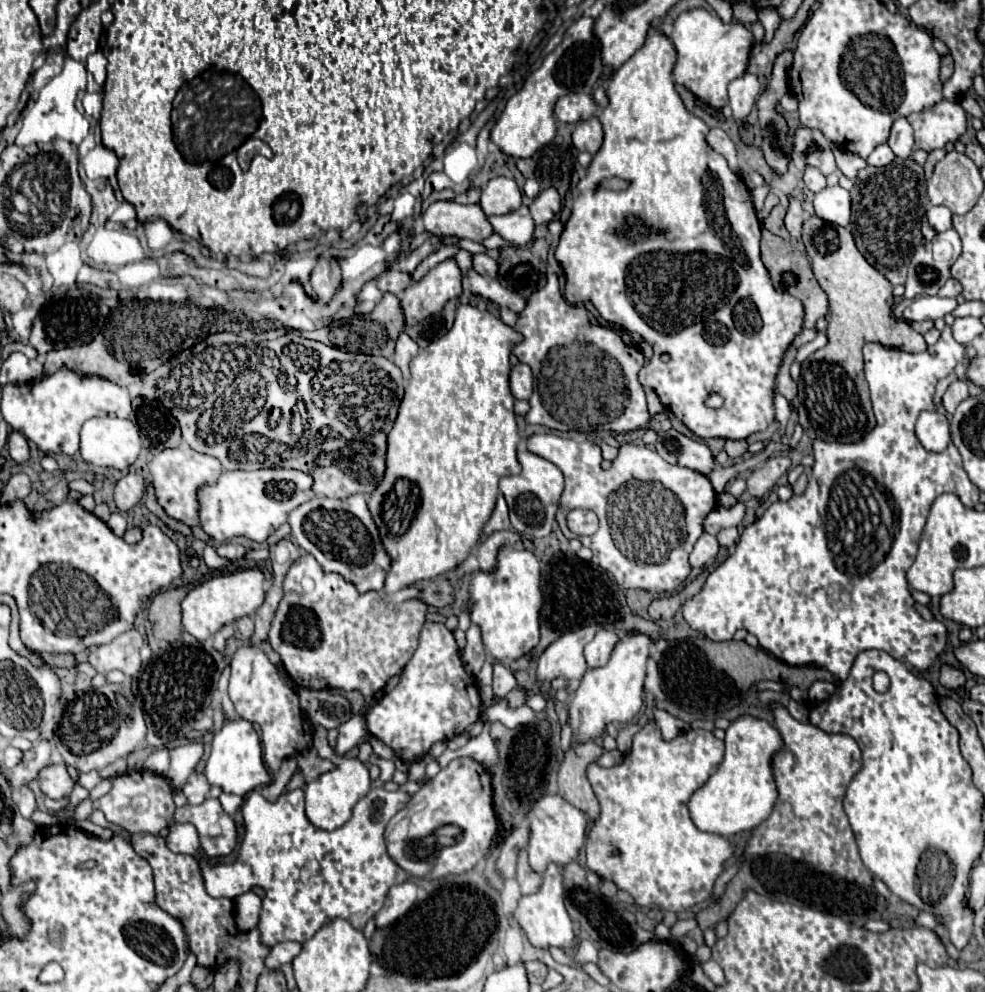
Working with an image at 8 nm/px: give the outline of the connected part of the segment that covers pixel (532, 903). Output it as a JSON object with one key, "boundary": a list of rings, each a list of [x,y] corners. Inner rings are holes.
{"boundary":[[[549,864],[547,872],[543,874],[543,886],[539,888],[539,892],[531,894],[531,896],[523,896],[519,900],[519,906],[513,912],[513,918],[523,928],[523,932],[527,934],[529,942],[535,948],[543,948],[543,950],[547,950],[551,946],[557,946],[561,950],[573,948],[573,940],[575,940],[573,922],[567,914],[567,908],[565,908],[565,902],[563,902],[563,892],[565,892],[563,890],[563,874],[561,874],[559,866]]]}

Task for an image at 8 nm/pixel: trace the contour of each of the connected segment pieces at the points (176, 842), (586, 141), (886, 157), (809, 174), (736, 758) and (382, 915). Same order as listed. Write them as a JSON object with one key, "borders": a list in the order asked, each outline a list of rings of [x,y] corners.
{"borders":[[[[179,822],[171,824],[165,842],[173,852],[179,852],[179,854],[195,856],[199,852],[197,830],[195,826],[189,826],[189,824],[179,824]]],[[[589,118],[577,124],[573,132],[573,144],[581,152],[595,154],[603,144],[603,128],[597,118]]],[[[881,144],[871,152],[871,156],[867,158],[867,164],[869,166],[887,166],[893,158],[895,158],[893,150],[887,144]]],[[[807,166],[805,168],[805,174],[803,174],[803,182],[805,186],[811,190],[811,192],[819,192],[825,188],[825,176],[815,170],[815,166]]],[[[751,716],[735,720],[725,732],[723,762],[707,780],[707,784],[699,788],[689,800],[689,812],[695,826],[703,832],[735,836],[739,832],[753,830],[763,820],[767,820],[779,796],[773,778],[773,756],[781,748],[783,738],[769,722]]],[[[403,882],[403,884],[391,886],[387,900],[385,900],[385,906],[375,916],[377,928],[385,928],[385,926],[393,924],[397,918],[405,916],[407,910],[415,904],[415,900],[417,900],[415,882]]]]}

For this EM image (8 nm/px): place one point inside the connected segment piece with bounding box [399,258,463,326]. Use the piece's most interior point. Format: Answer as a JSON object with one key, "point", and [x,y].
{"point":[427,296]}

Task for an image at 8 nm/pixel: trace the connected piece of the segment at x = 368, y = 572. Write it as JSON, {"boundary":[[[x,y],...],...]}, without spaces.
{"boundary":[[[355,494],[345,500],[317,496],[303,506],[297,506],[289,514],[289,524],[295,542],[305,552],[315,556],[323,572],[339,574],[345,582],[351,582],[359,594],[369,590],[383,590],[387,570],[391,568],[391,558],[387,550],[383,550],[379,530],[371,518],[363,494]]]}

